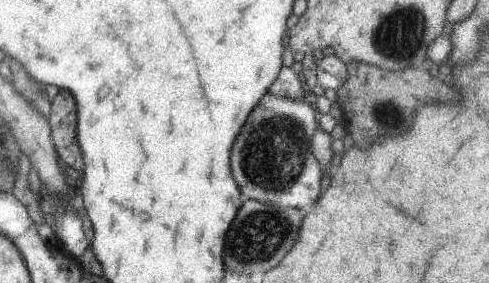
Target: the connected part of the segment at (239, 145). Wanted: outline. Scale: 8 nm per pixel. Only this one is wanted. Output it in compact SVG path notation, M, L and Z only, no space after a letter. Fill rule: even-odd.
M266 94L252 110L242 134L232 146L232 174L242 194L284 208L304 208L316 202L323 174L311 148L317 128L314 110L304 100L292 101Z

